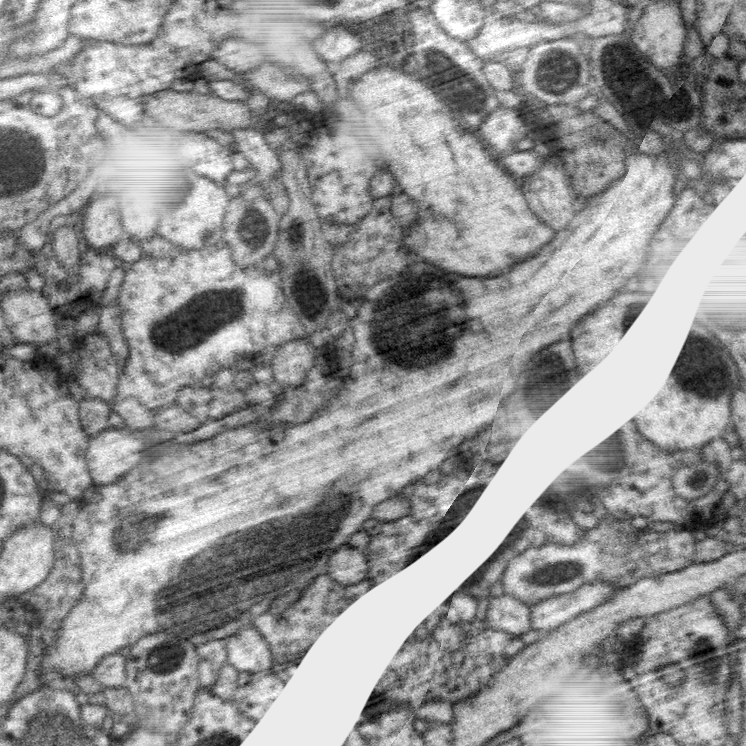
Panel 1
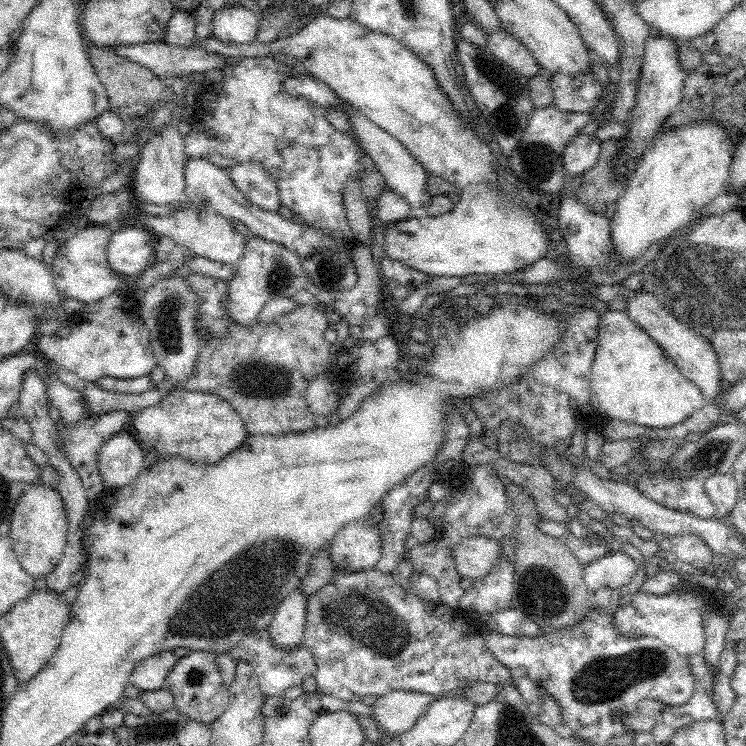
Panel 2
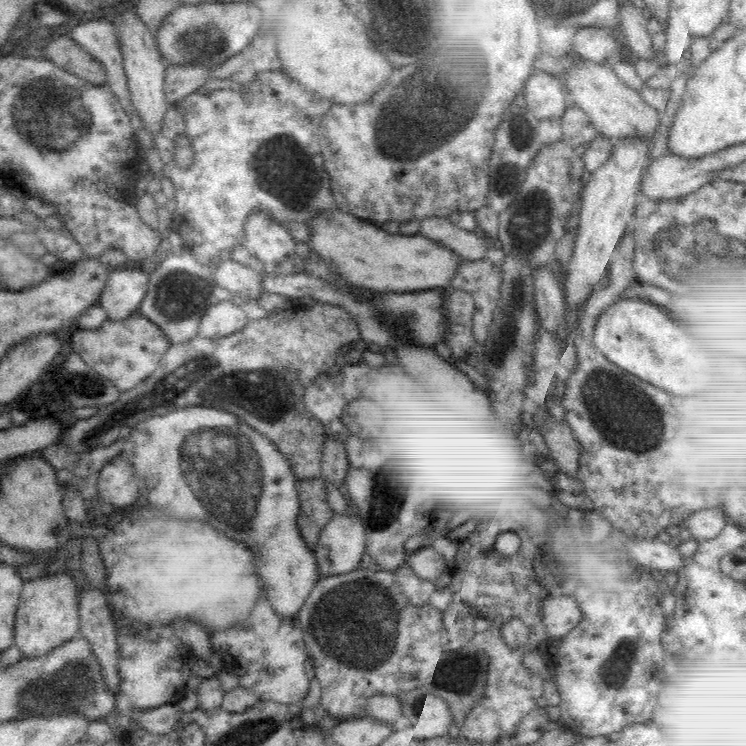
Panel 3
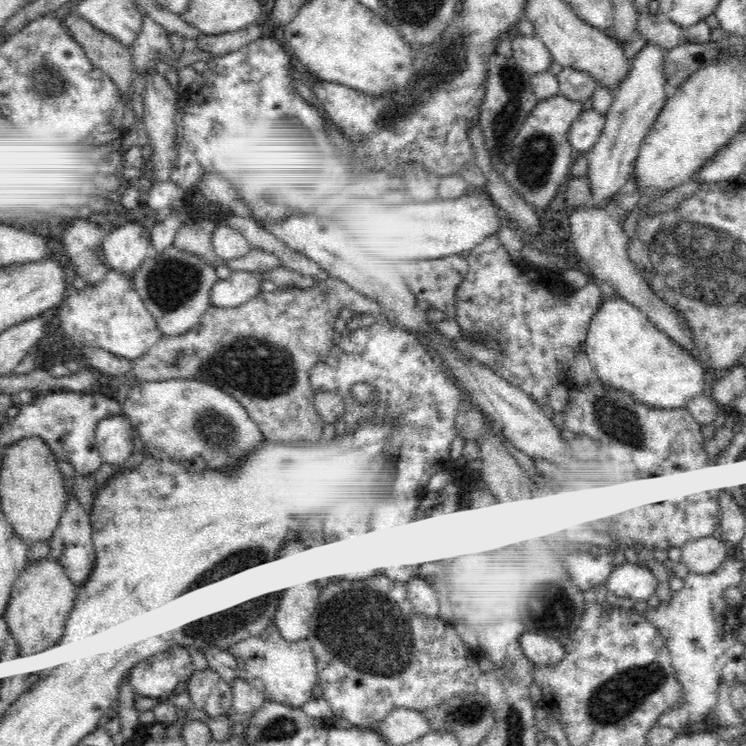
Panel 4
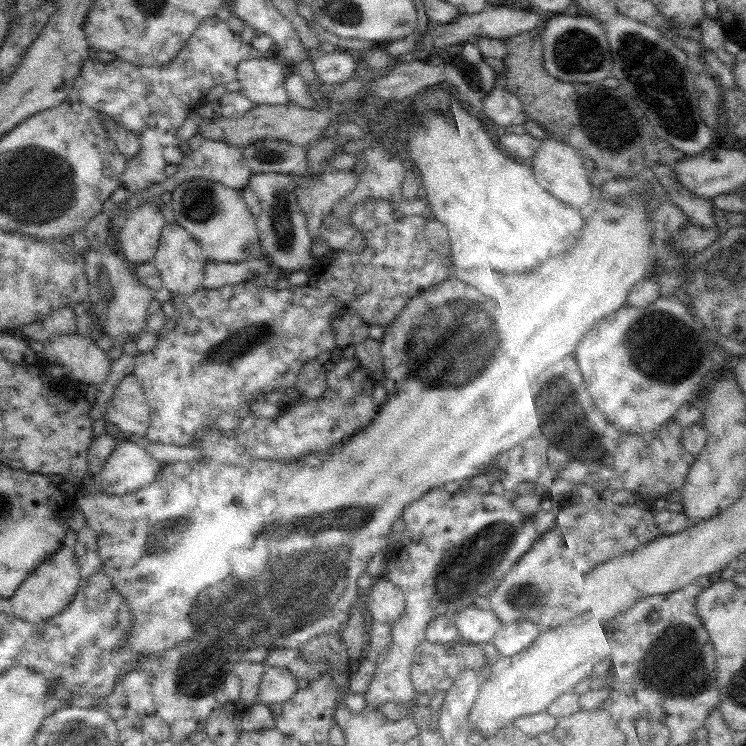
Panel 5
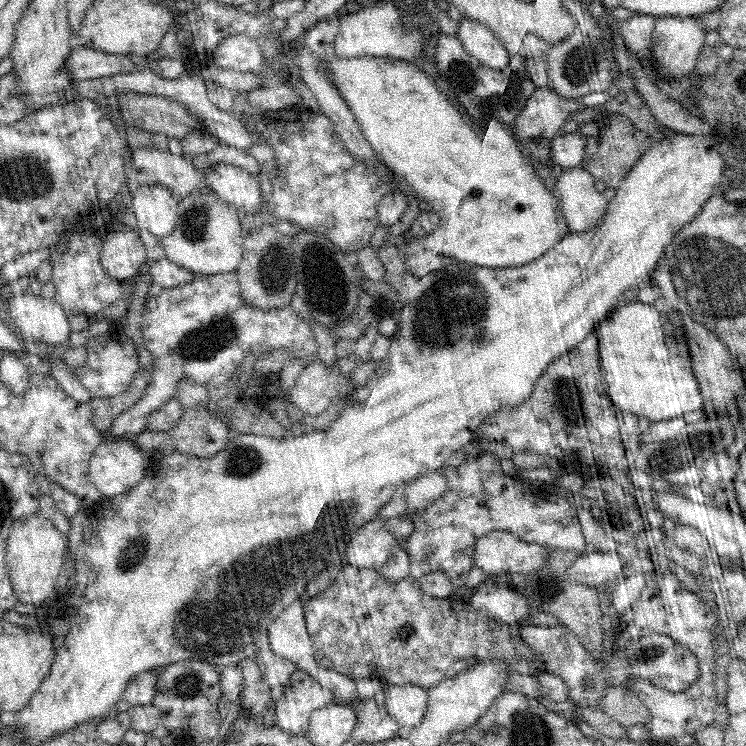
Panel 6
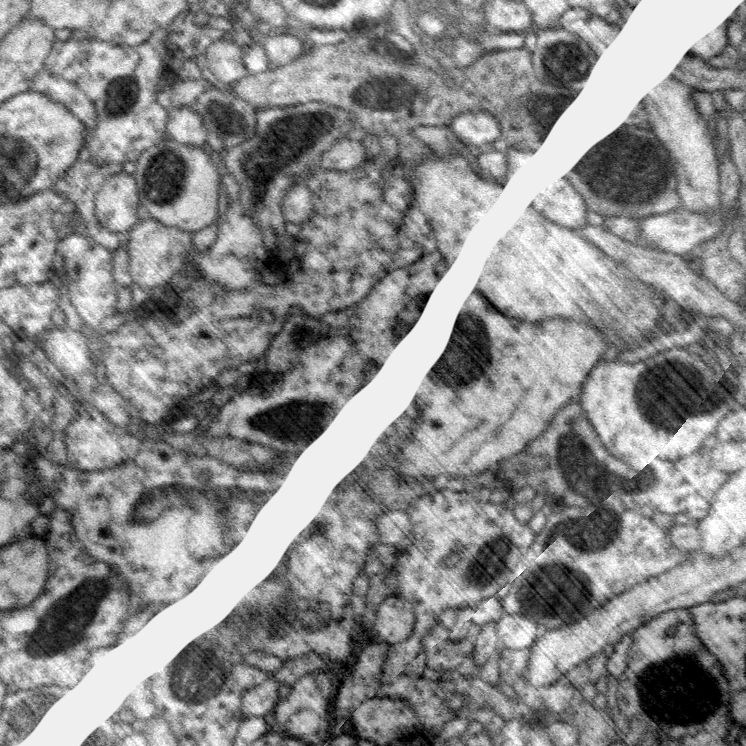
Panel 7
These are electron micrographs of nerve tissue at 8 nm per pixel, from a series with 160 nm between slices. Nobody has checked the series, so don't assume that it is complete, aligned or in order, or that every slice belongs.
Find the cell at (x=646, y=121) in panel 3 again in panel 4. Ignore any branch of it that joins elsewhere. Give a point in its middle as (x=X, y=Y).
(x=571, y=42)

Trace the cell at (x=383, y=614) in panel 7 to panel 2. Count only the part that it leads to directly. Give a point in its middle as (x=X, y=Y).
(x=356, y=548)

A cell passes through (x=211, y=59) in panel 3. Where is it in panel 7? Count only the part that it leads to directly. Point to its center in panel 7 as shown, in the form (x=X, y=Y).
(x=223, y=61)

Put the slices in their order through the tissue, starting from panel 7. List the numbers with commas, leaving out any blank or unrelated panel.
7, 5, 1, 6, 2, 4, 3

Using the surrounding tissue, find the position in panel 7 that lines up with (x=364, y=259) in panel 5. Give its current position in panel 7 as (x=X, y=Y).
(x=340, y=241)

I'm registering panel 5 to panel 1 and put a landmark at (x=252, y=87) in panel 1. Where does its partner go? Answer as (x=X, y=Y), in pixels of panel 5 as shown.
(x=271, y=100)

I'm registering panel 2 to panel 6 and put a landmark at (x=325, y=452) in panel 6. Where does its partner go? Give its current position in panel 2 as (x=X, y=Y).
(x=330, y=439)

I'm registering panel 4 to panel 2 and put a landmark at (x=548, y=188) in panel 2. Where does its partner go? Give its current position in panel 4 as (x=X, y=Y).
(x=543, y=170)

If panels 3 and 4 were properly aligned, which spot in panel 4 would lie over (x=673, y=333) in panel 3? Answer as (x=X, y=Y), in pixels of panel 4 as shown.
(x=664, y=333)

